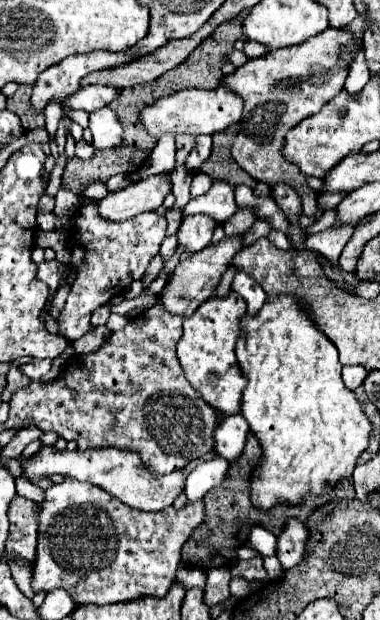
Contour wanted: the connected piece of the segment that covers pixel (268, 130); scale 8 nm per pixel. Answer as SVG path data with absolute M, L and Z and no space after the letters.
M327 28L301 46L285 46L281 50L269 52L267 56L253 58L221 80L221 86L233 90L245 102L239 134L235 136L231 148L235 162L257 182L265 182L269 186L287 184L289 188L297 190L303 200L305 216L315 216L317 194L305 184L305 176L299 172L299 168L281 156L281 146L285 134L295 124L319 112L323 104L341 92L349 62L353 60L353 54L359 46L361 44L355 42L345 30Z

